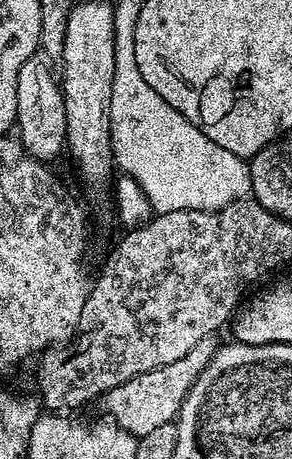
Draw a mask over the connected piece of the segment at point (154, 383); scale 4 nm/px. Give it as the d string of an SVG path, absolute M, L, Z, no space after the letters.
M211 335L202 337L186 357L178 357L178 361L170 361L170 365L162 365L158 369L150 369L150 373L142 373L138 377L130 377L130 381L122 381L114 389L102 396L102 403L109 411L111 422L117 423L123 431L129 431L137 437L151 433L162 425L173 422L182 409L182 401L186 401L186 393L198 381L202 369L210 365L218 343Z

